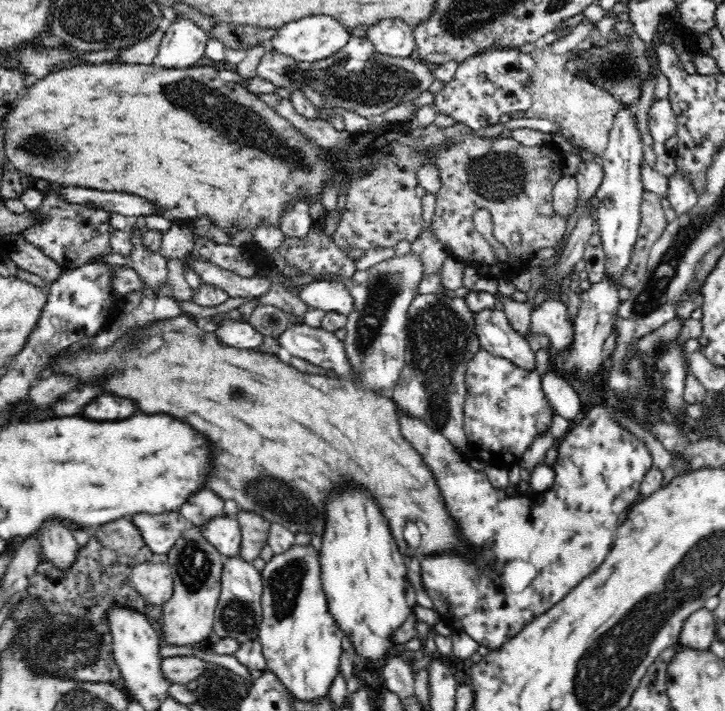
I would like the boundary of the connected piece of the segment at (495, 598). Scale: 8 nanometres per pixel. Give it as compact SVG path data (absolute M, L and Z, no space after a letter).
M607 403L593 406L556 445L558 458L552 464L555 470L552 487L544 492L528 490L526 494L509 496L506 490L492 486L484 470L472 469L444 435L432 431L424 421L400 412L399 421L404 438L420 453L426 466L433 472L445 507L460 523L466 543L474 551L474 558L444 552L442 556L420 559L425 592L438 609L439 620L448 628L466 632L479 646L498 648L537 616L556 606L580 581L602 566L615 539L618 516L628 512L642 498L642 480L653 467L652 455L646 443L622 426L616 416L618 413L623 412Z

